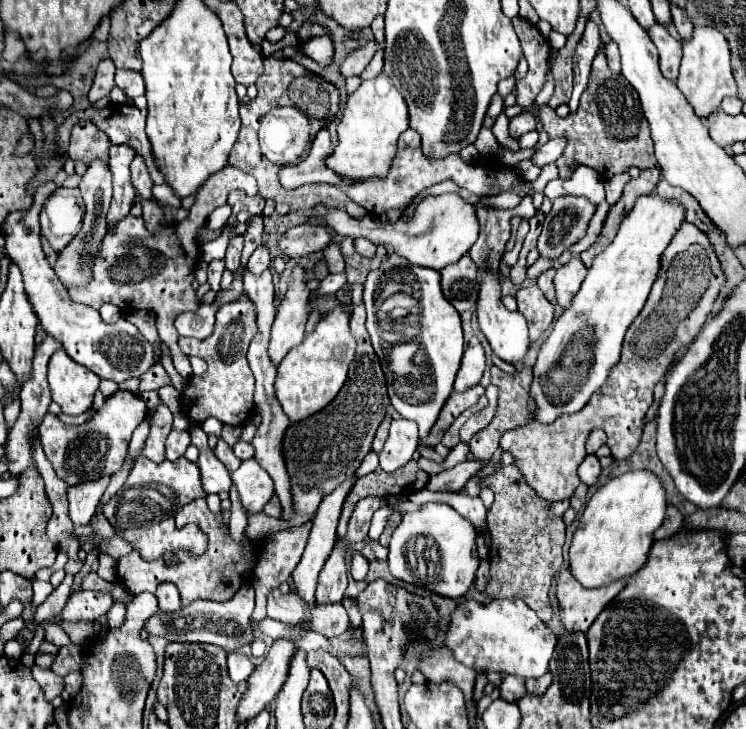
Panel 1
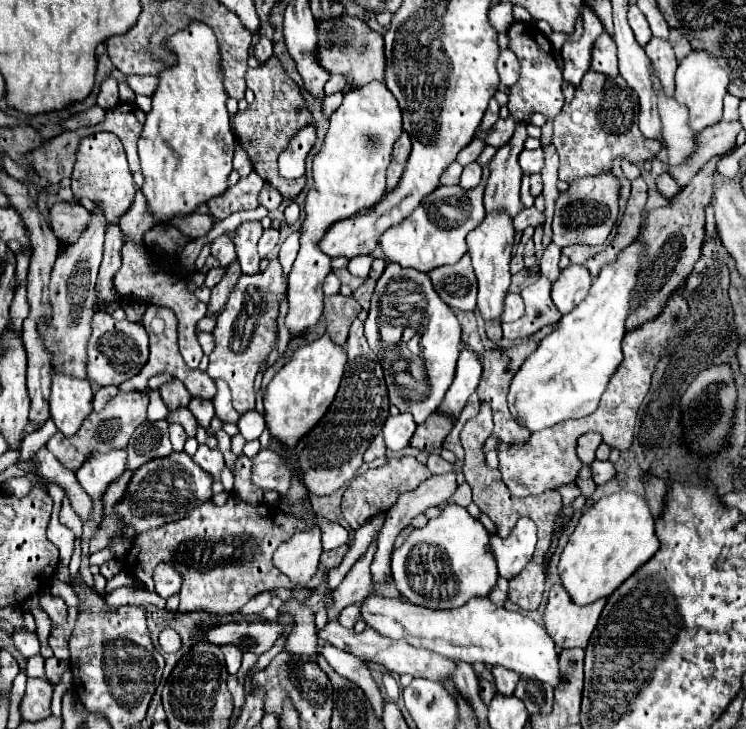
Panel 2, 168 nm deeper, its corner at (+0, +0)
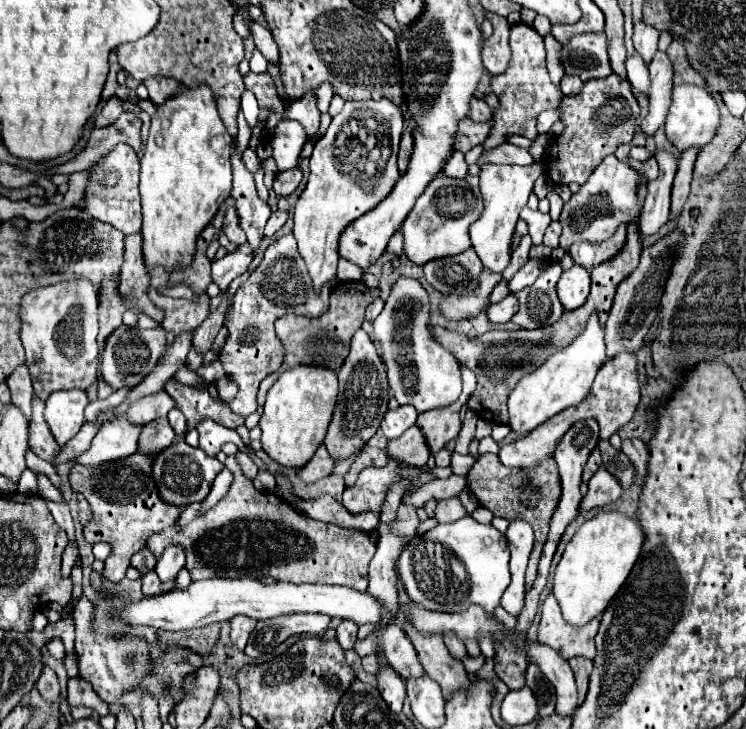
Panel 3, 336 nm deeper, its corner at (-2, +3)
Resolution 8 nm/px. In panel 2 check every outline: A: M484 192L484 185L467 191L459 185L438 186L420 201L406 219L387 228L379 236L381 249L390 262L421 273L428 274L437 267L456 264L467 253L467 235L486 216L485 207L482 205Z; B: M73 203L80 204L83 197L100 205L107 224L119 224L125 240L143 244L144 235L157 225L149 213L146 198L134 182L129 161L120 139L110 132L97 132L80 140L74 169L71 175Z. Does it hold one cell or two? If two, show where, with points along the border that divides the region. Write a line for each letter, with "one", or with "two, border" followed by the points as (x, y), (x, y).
A: one
B: two, border (138, 189), (129, 209), (118, 220), (119, 223)

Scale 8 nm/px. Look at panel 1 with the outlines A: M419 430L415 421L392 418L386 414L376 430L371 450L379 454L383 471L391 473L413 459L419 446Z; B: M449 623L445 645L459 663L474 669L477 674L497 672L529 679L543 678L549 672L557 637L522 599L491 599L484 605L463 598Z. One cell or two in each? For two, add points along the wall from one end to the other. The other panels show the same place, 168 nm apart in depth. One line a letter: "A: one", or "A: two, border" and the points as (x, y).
A: two, border (393, 420), (388, 427), (388, 434), (379, 453)
B: one

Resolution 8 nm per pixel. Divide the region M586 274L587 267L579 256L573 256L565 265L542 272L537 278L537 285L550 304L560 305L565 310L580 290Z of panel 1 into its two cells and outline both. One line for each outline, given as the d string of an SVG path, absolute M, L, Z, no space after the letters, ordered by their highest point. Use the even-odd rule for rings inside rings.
M573 256L568 263L556 266L553 285L555 287L556 300L562 309L568 309L574 295L580 290L582 281L586 278L587 267L579 256Z
M552 267L547 271L542 272L542 274L540 274L537 278L538 288L542 290L542 293L544 293L544 296L548 299L548 302L553 306L558 305L558 300L556 300L555 295L555 287L553 285L553 277L555 277L555 273L556 267Z

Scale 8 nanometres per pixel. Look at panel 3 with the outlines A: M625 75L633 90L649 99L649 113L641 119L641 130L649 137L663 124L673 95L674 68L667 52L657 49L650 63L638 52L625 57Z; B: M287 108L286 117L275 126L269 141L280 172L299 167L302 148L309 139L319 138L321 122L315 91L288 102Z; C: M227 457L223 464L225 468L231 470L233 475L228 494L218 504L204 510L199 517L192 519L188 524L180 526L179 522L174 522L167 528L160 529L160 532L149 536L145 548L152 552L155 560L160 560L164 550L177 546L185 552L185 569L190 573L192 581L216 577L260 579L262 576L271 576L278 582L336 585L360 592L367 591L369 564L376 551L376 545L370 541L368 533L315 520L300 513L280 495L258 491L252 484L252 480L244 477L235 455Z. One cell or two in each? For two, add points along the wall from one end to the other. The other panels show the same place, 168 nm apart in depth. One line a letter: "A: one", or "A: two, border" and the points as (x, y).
A: two, border (649, 63), (647, 66), (650, 76), (649, 98)
B: two, border (285, 117), (296, 119), (303, 126), (309, 138)
C: one

